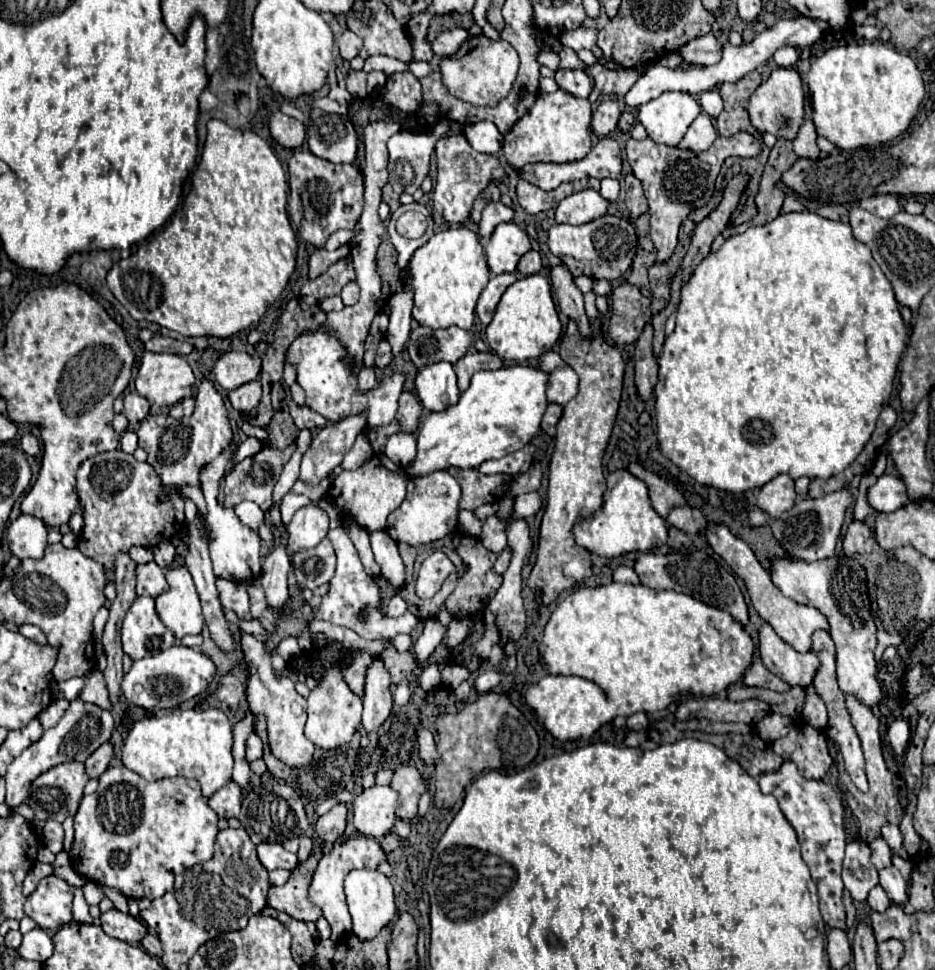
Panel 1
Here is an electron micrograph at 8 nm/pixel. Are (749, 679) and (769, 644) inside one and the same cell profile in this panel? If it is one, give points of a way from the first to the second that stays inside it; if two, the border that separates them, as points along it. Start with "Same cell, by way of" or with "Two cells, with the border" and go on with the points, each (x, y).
Two cells, with the border (757, 657), (761, 659), (764, 666), (772, 674), (790, 684), (791, 687)

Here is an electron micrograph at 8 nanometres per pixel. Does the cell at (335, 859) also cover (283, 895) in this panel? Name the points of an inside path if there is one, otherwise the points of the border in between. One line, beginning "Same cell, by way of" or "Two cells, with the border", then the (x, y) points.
Two cells, with the border (322, 852), (321, 860), (318, 862), (312, 883), (310, 884), (308, 896), (316, 906), (319, 906), (319, 909), (322, 909), (323, 917)

